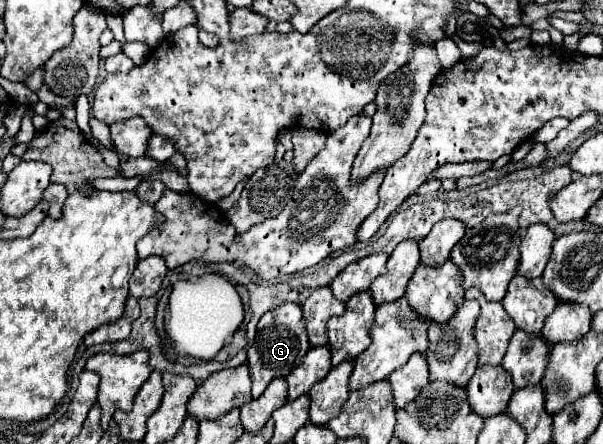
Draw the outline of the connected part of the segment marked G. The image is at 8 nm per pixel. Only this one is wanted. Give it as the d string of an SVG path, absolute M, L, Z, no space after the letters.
M286 302L286 304L280 304L278 308L274 308L274 310L266 312L258 322L256 342L248 348L248 368L250 368L250 376L252 376L252 396L258 398L266 390L270 380L280 378L280 376L288 376L302 362L302 358L306 356L308 350L310 350L310 342L308 342L306 322L304 322L300 304Z

